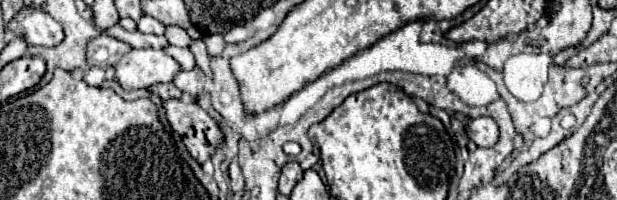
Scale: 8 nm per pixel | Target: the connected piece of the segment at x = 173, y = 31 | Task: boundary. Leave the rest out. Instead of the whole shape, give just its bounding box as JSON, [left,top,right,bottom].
[165,27,193,47]

